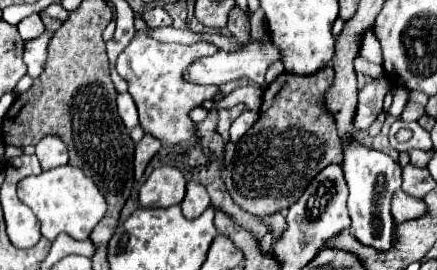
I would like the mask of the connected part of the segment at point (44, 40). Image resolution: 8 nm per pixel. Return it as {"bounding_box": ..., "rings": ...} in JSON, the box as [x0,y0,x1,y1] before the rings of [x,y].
{"bounding_box":[23,30,53,76],"rings":[[[45,30],[41,36],[33,38],[33,40],[25,40],[25,52],[23,52],[23,60],[27,64],[27,74],[29,76],[39,76],[45,60],[47,60],[47,46],[49,40],[53,38],[53,32]]]}

